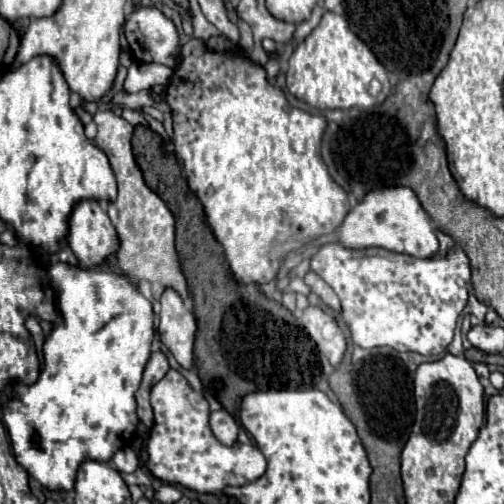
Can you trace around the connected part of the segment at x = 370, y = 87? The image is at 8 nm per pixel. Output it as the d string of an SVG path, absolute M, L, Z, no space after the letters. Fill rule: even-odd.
M328 11L320 25L298 45L288 61L288 91L316 109L370 109L390 95L386 69L378 63L368 45L364 45L348 27L346 19Z

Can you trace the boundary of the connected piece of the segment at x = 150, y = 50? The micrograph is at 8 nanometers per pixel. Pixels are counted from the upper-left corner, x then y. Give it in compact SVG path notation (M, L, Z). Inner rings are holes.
M136 7L124 25L134 59L144 63L178 65L178 31L156 7Z

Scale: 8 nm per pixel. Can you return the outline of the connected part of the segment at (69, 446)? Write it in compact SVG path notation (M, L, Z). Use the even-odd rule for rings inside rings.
M56 263L56 265L52 265L52 267L48 269L48 275L50 275L50 279L52 279L52 289L54 289L56 299L58 299L56 305L58 305L60 315L64 317L64 319L62 319L64 325L62 325L62 323L56 325L54 331L51 331L45 339L43 345L44 365L42 367L42 373L40 373L40 377L38 377L38 381L32 383L32 385L14 385L12 397L6 401L6 405L4 405L4 409L2 409L2 421L4 421L4 427L6 427L8 437L10 437L12 453L14 453L14 457L16 457L16 461L28 471L28 475L30 475L32 479L36 479L42 487L50 489L50 491L70 491L70 489L74 487L74 477L76 477L76 471L78 471L78 467L80 467L82 461L86 461L86 459L96 459L96 461L102 461L102 463L110 461L112 455L114 455L120 447L126 445L128 437L134 433L134 429L136 429L136 425L138 425L134 393L136 393L136 389L138 389L138 385L140 385L144 365L146 365L146 361L148 361L148 357L150 357L150 345L152 345L152 339L154 339L154 313L152 313L150 301L148 301L142 293L138 293L138 289L136 289L134 283L128 283L126 277L116 275L116 273L112 271L82 269L72 267L72 265L68 265L68 263ZM66 329L68 329L68 333L74 335L74 337L94 335L94 331L98 331L98 333L94 335L94 339L88 339L86 343L80 343L81 341L68 339L68 337L66 337Z

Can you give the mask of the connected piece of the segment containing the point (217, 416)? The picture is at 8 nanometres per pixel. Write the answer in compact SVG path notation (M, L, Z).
M226 409L210 413L210 429L222 445L234 445L238 437L238 425Z

